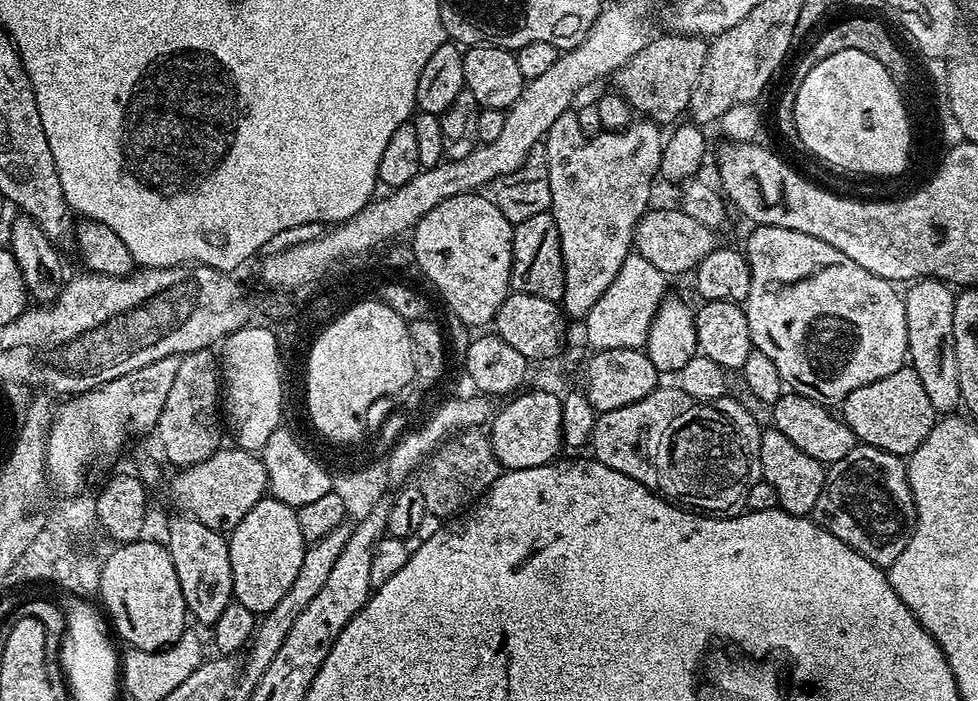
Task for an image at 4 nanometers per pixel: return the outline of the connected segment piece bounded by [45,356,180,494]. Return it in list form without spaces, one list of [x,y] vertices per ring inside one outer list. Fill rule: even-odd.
[[[167,356],[145,368],[134,370],[122,378],[114,378],[102,386],[92,388],[89,392],[73,395],[61,408],[55,409],[51,417],[52,425],[46,442],[45,469],[47,479],[60,494],[70,494],[74,490],[80,492],[84,488],[84,475],[87,474],[87,464],[95,460],[108,460],[116,456],[124,448],[128,435],[136,436],[139,432],[148,432],[160,423],[162,406],[166,406],[166,397],[170,395],[170,382],[174,382],[174,374],[178,374],[179,356]]]

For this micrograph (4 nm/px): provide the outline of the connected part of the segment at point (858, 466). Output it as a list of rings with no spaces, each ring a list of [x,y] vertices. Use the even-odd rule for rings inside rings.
[[[857,443],[850,454],[846,454],[846,458],[827,465],[814,519],[820,527],[834,534],[834,538],[846,542],[846,546],[850,546],[879,568],[887,570],[898,558],[898,554],[906,550],[906,542],[912,536],[912,526],[916,523],[916,507],[912,501],[905,461],[881,448]]]

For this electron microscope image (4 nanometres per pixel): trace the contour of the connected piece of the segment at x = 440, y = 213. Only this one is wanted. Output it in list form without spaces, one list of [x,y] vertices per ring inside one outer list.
[[[461,192],[438,202],[416,223],[410,245],[416,251],[415,267],[424,271],[462,323],[491,325],[510,291],[514,225],[492,199],[480,195]]]

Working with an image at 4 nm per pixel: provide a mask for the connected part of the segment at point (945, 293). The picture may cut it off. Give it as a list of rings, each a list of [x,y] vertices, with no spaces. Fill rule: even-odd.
[[[921,278],[907,285],[908,292],[903,293],[906,310],[906,326],[908,327],[908,360],[910,366],[918,374],[926,395],[930,398],[930,406],[934,406],[937,414],[952,414],[961,407],[958,390],[958,362],[954,358],[954,302],[956,292],[943,280]]]

